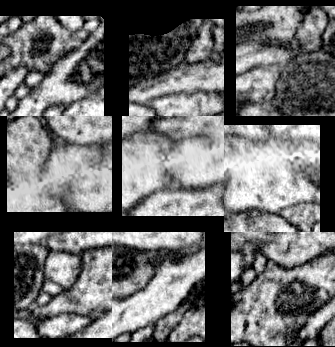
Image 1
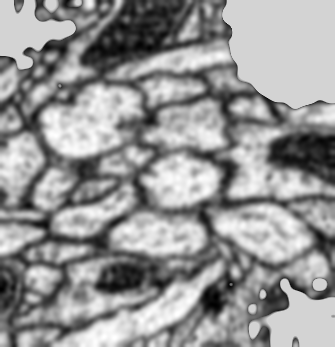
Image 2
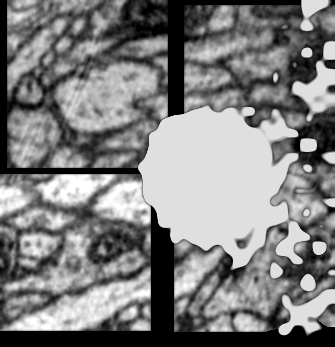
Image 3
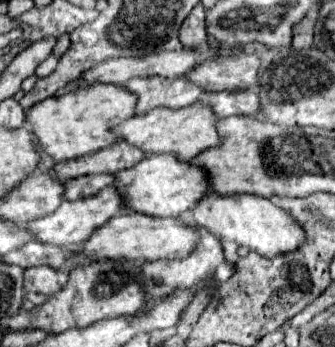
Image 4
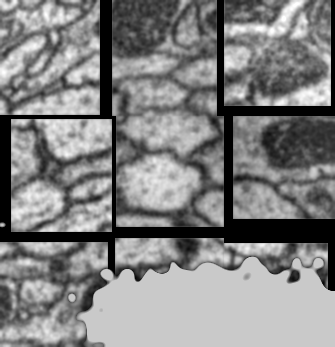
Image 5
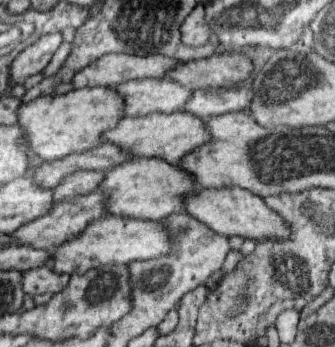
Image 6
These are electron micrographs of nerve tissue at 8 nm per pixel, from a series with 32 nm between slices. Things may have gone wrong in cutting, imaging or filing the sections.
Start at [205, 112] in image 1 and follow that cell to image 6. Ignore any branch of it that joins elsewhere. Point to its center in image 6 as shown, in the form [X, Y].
[142, 96]

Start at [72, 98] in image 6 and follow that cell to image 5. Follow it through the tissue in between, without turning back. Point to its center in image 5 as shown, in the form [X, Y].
[88, 125]

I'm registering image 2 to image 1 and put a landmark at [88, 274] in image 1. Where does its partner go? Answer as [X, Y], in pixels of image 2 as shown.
[68, 285]

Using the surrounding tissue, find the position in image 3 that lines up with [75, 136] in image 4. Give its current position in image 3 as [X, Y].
[95, 112]

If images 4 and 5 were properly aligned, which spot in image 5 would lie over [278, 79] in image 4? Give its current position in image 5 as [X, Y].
[274, 69]

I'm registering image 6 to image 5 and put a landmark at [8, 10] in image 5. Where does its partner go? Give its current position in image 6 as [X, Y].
[20, 11]

